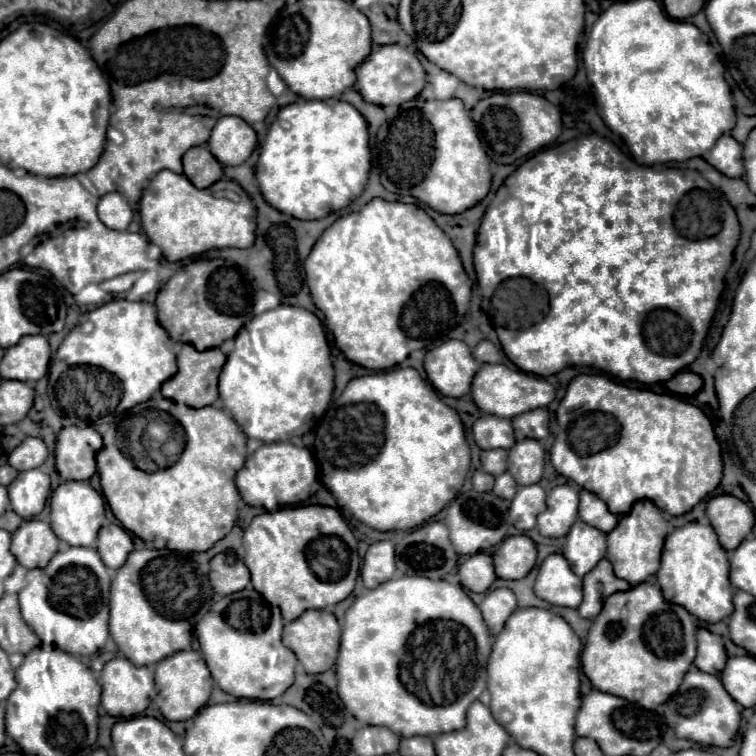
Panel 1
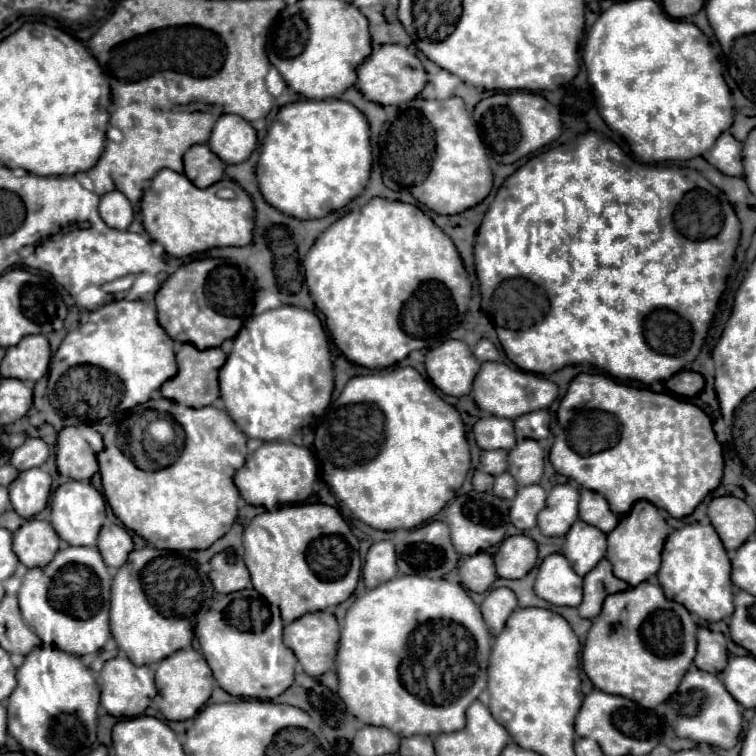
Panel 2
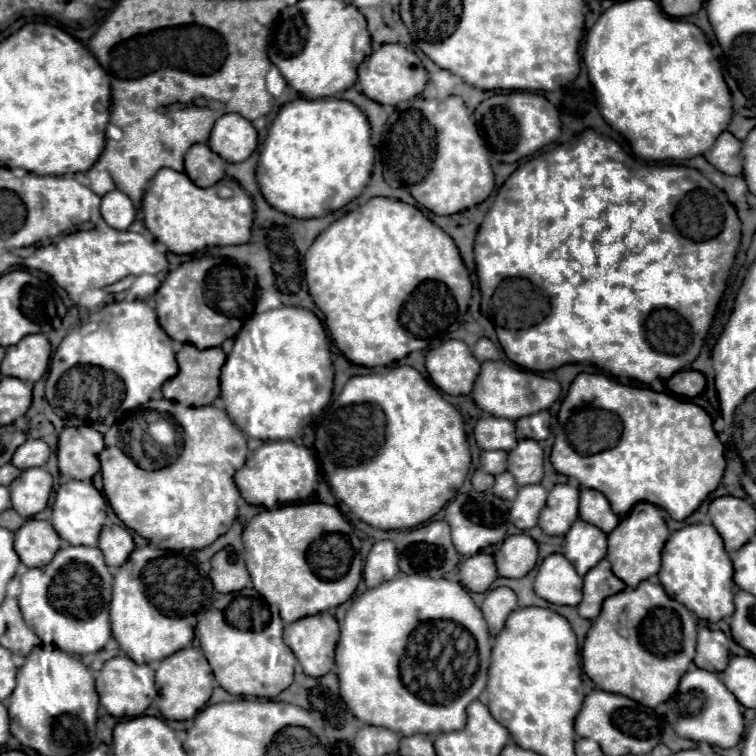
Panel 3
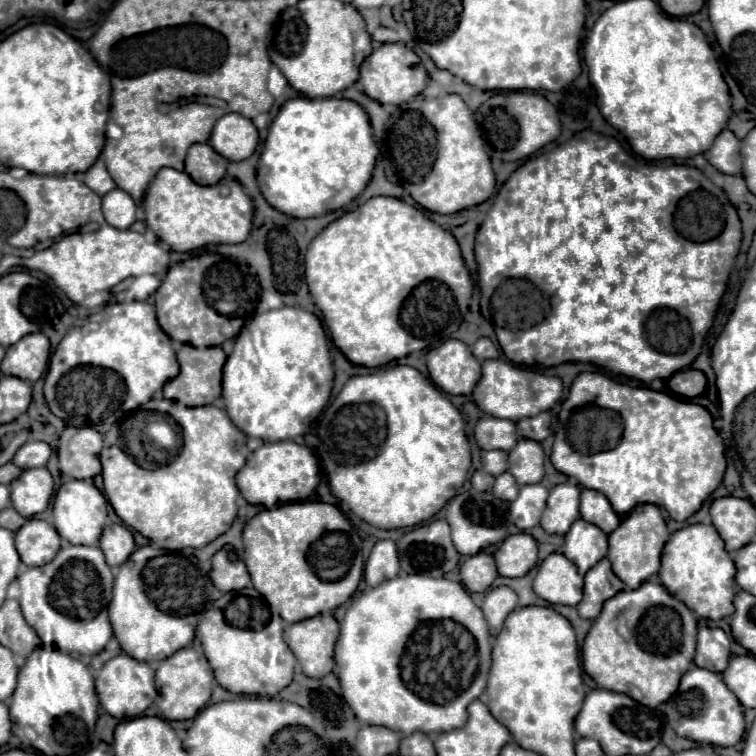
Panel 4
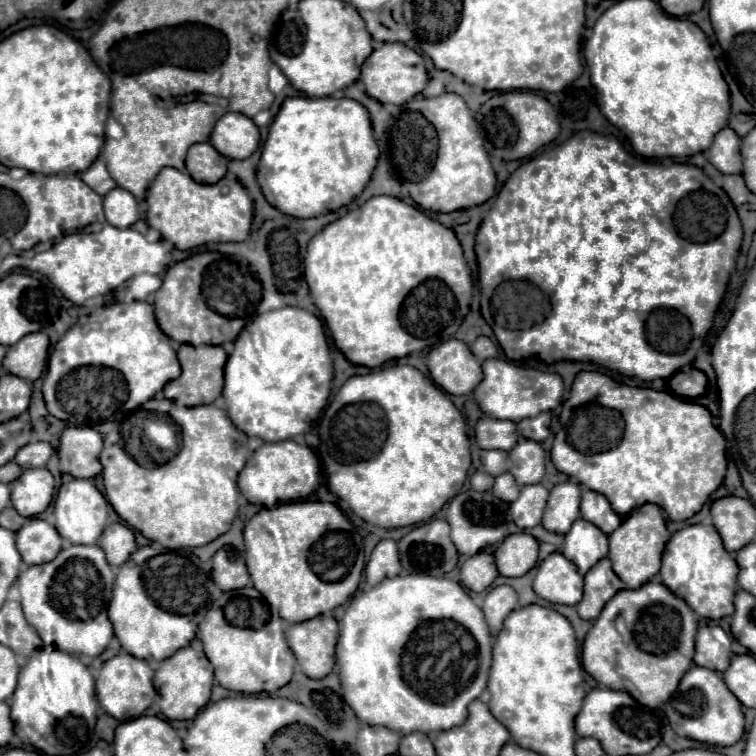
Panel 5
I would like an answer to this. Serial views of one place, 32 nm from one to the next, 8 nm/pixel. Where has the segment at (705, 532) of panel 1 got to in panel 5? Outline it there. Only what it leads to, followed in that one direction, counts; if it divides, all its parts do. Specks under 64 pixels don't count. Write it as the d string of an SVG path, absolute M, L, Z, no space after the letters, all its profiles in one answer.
M694 524L694 526L686 526L686 528L678 530L676 534L672 534L672 538L664 550L660 576L662 576L662 582L676 596L684 598L688 602L688 606L702 618L720 620L724 616L734 614L732 600L734 600L734 594L738 588L736 586L738 564L726 552L714 526Z

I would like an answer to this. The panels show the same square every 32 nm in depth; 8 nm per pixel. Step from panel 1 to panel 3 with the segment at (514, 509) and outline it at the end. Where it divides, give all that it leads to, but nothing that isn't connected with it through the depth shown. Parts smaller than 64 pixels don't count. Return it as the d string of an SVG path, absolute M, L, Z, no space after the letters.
M540 484L524 486L518 490L510 508L510 522L520 530L530 530L538 524L538 516L546 504L548 492Z

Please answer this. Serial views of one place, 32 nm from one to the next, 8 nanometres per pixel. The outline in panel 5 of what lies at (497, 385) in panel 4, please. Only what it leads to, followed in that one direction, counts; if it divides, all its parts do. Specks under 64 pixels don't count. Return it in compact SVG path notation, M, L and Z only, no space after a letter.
M488 358L482 362L484 380L476 386L474 398L482 412L498 420L520 422L530 416L538 416L540 412L554 410L564 394L564 384L560 374L534 368L524 362L510 362L504 358Z

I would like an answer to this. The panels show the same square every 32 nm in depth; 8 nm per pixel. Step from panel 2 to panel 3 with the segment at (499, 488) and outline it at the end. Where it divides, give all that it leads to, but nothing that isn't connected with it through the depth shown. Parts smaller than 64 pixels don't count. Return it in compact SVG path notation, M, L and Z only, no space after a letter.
M504 472L500 476L496 476L496 484L494 484L494 494L500 496L502 500L514 500L518 492L518 484L514 480L514 476L510 472Z

